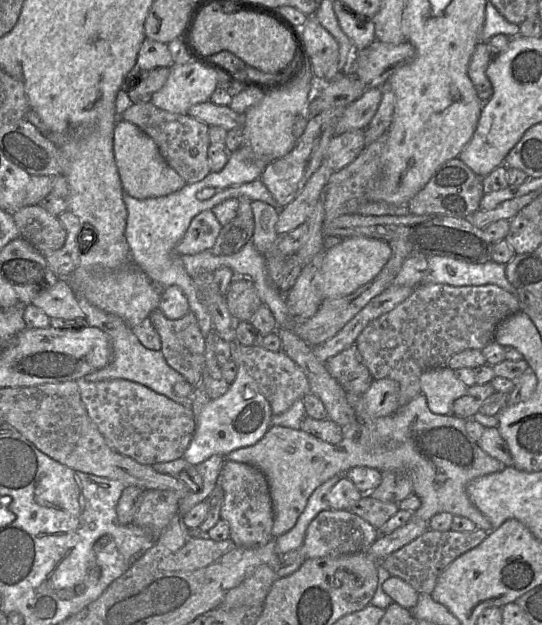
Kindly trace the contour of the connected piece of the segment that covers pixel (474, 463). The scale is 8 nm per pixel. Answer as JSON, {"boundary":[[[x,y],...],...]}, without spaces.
{"boundary":[[[347,392],[346,397],[360,424],[357,438],[343,437],[334,445],[302,430],[273,425],[254,445],[236,449],[224,457],[252,465],[264,473],[272,500],[275,538],[294,527],[309,497],[320,485],[361,466],[380,472],[403,471],[411,477],[413,494],[421,500],[420,507],[413,512],[413,519],[428,522],[438,513],[450,513],[471,520],[478,529],[493,530],[488,518],[470,501],[466,487],[478,477],[503,470],[505,465],[484,452],[469,436],[466,420],[452,414],[434,414],[423,394],[400,406],[393,414],[377,418],[366,412],[361,395]]]}

